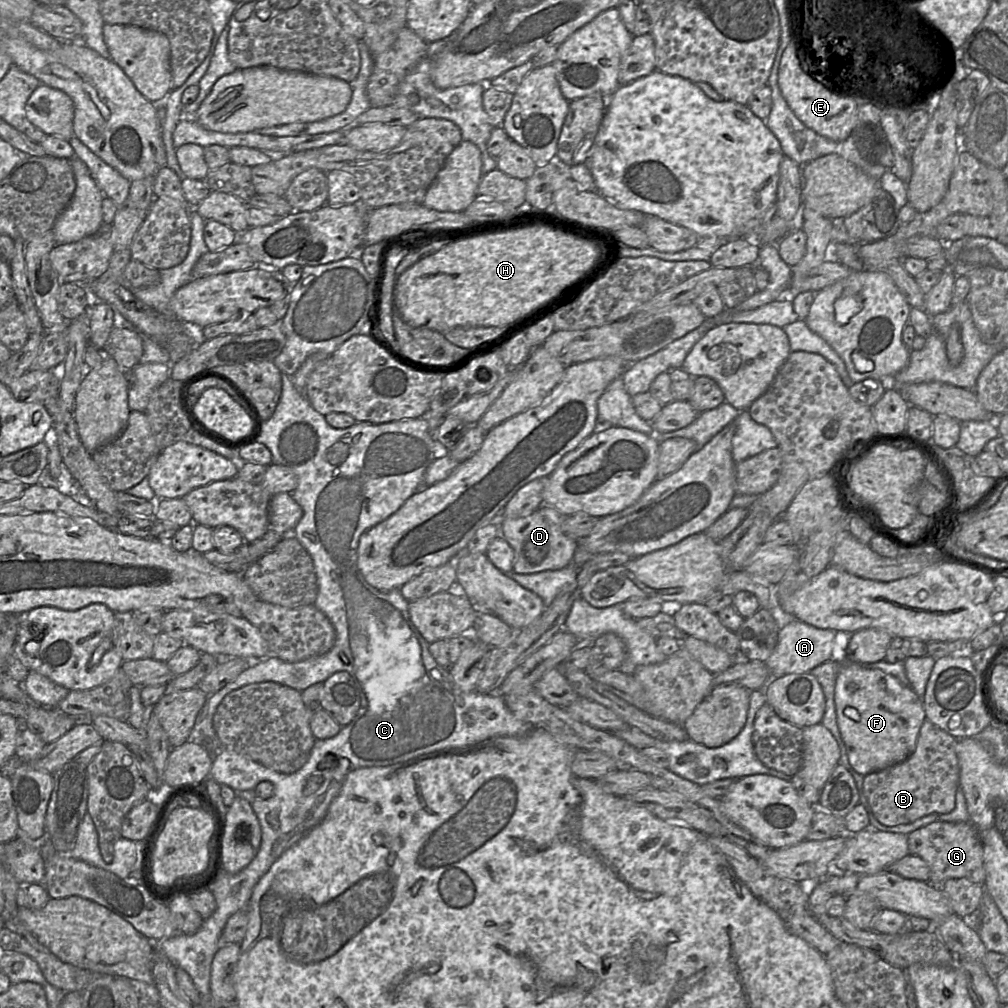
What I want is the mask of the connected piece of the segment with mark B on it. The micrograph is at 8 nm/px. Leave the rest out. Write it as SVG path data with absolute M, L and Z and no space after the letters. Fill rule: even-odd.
M925 719L919 731L916 749L904 762L864 776L865 797L881 824L908 824L932 813L946 814L954 809L960 778L957 741Z

